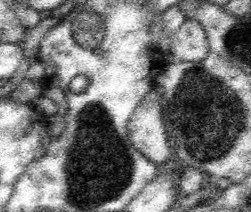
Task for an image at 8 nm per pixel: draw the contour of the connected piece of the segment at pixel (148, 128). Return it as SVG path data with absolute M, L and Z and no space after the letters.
M152 89L130 115L127 124L132 145L158 165L172 159L174 155L169 145L168 124L164 123L161 111L160 95Z

